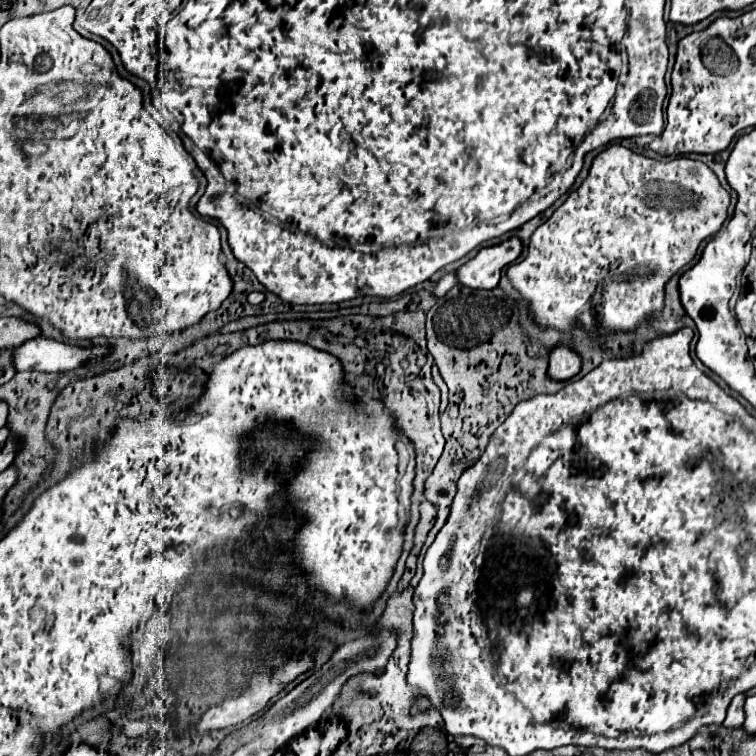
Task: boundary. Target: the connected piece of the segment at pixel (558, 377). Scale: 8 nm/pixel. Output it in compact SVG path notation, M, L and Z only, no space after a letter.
M556 347L550 353L550 365L548 365L548 377L554 381L566 381L572 379L580 371L580 357L572 353L566 347Z

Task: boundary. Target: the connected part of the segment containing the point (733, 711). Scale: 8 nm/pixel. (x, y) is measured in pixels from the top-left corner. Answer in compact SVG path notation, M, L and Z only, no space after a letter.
M738 695L732 699L730 707L728 707L728 713L726 713L726 719L724 719L724 727L728 729L738 729L744 721L744 695Z

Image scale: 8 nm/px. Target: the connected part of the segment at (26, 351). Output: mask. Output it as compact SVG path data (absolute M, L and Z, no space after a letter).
M30 339L20 347L10 349L12 353L12 365L16 365L16 371L68 371L74 369L82 363L86 363L90 357L104 355L108 349L104 347L92 347L92 349L80 349L72 347L60 341L50 341L50 339Z

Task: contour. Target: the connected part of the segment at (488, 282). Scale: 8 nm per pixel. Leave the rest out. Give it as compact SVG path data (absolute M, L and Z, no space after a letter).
M518 237L502 241L492 247L484 247L476 253L474 259L456 269L458 283L470 289L492 289L500 281L500 271L516 261L522 251Z

